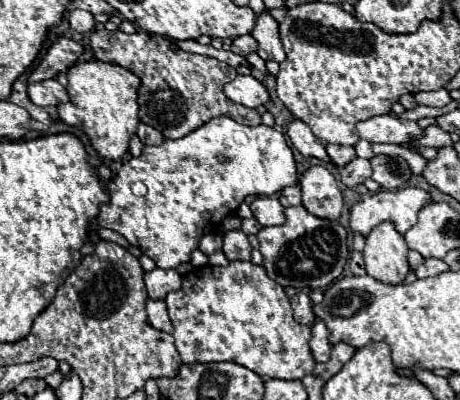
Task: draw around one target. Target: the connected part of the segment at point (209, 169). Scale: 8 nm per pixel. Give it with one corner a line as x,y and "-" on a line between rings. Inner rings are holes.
219,116
179,140
165,140
161,146
145,146
141,156
129,158
109,182
111,200
109,204
101,206
97,224
101,228
119,232
131,246
139,248
159,268
169,270
189,262
191,252
197,248
203,234
213,224
219,224
225,216
233,214
245,196
273,196
287,186
295,186
297,182
293,152
279,130
265,124
243,126
229,116
-
139,184
145,188
143,192
137,190

